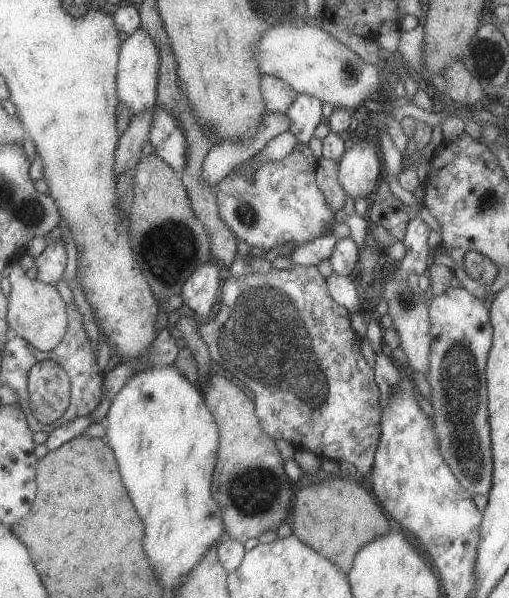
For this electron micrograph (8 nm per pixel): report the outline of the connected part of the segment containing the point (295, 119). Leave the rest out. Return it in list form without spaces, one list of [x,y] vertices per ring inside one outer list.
[[[297,94],[294,103],[285,111],[285,115],[290,120],[289,131],[296,136],[298,143],[308,144],[312,139],[314,129],[323,121],[322,104],[318,98],[306,95]]]

